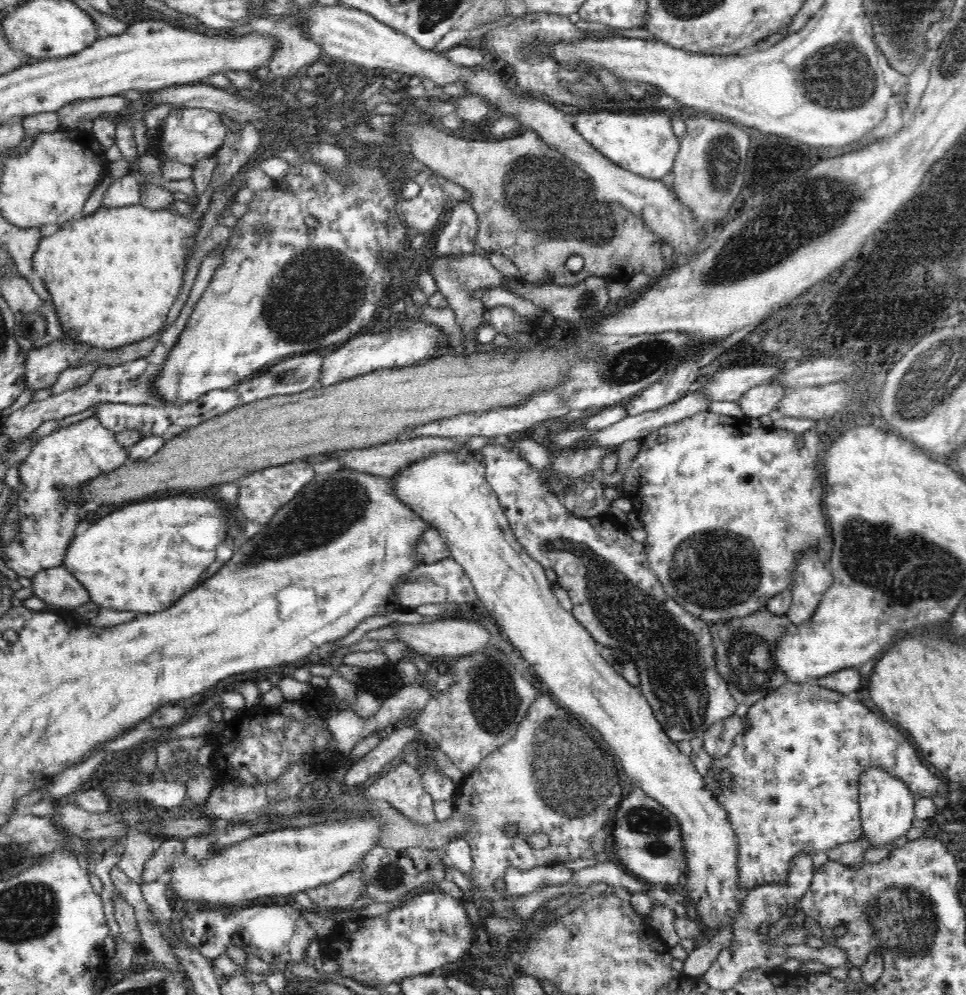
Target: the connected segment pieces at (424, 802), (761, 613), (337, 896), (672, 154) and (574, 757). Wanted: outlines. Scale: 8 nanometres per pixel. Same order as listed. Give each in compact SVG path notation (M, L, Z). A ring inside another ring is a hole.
M397 760L394 767L386 774L379 774L371 782L362 788L363 798L369 800L385 800L398 812L401 812L408 820L414 824L432 824L438 818L435 816L434 801L430 793L422 785L418 768L414 769L410 764Z
M760 609L744 618L729 618L726 621L710 623L709 629L716 649L716 669L722 678L726 679L730 693L736 699L742 712L749 710L752 704L766 696L766 692L772 688L778 688L784 684L784 676L780 667L772 661L772 649L786 632L786 626L790 626L788 615L776 616L768 609Z
M358 868L330 882L305 890L311 901L320 908L343 908L360 902L364 892L364 873Z
M592 112L576 114L574 118L570 118L578 134L583 136L592 148L624 170L660 181L673 169L680 143L672 131L671 118L666 114L658 112L652 115L625 115Z
M540 695L520 722L516 735L488 755L471 773L466 774L462 786L455 786L455 810L466 815L470 821L470 834L454 837L466 839L470 845L473 860L470 878L479 886L491 914L508 920L520 920L512 901L506 901L494 886L494 882L504 878L510 866L518 867L518 870L532 870L540 865L578 858L599 858L590 845L593 834L604 826L604 814L616 808L623 798L613 755L612 750L581 720L574 719L567 709L552 701L550 695ZM506 824L516 824L517 836L506 836L503 829ZM532 833L548 835L548 848L532 848L527 841L528 835Z

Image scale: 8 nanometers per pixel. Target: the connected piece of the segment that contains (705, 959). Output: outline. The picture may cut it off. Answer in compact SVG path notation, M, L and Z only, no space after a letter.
M724 926L717 934L711 935L710 940L704 943L704 946L694 949L689 954L685 960L682 974L694 978L703 977L712 967L720 952L732 942L732 936L734 936L734 932L732 932L731 926Z

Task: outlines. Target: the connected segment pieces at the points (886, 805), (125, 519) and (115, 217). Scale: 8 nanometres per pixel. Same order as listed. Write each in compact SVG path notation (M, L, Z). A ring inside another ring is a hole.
M875 766L868 767L860 773L858 782L859 786L859 806L861 810L862 823L862 837L867 838L873 846L882 846L887 842L892 842L900 836L904 836L910 827L912 827L912 820L914 820L914 795L912 791L908 790L906 783L894 777L884 769L884 767Z
M170 496L170 498L162 498L162 500L151 500L140 502L132 502L126 504L126 506L120 510L116 509L116 512L100 518L95 524L85 525L72 540L72 544L68 546L66 550L66 556L64 556L64 566L76 576L79 582L92 596L92 602L97 606L106 606L106 608L114 608L114 610L130 610L138 615L152 614L166 610L169 606L176 603L182 596L185 596L189 591L196 589L203 581L205 571L208 570L208 566L216 560L216 546L228 538L228 530L230 529L230 514L226 510L226 506L206 496L202 498L194 498L194 496Z
M239 123L239 127L241 128L239 133L227 132L222 146L216 150L218 166L214 168L208 190L196 196L194 202L198 203L198 208L192 209L191 217L181 217L173 207L152 210L140 203L118 208L101 206L94 214L66 221L62 224L62 230L50 230L40 239L38 250L32 258L32 268L35 274L44 280L48 292L52 294L58 320L63 332L69 338L89 344L91 348L110 350L132 342L140 342L164 328L166 314L182 288L184 268L190 260L188 259L190 252L194 250L199 220L206 212L215 188L246 170L252 160L258 161L258 154L263 150L264 142L260 139L261 134L252 124Z

